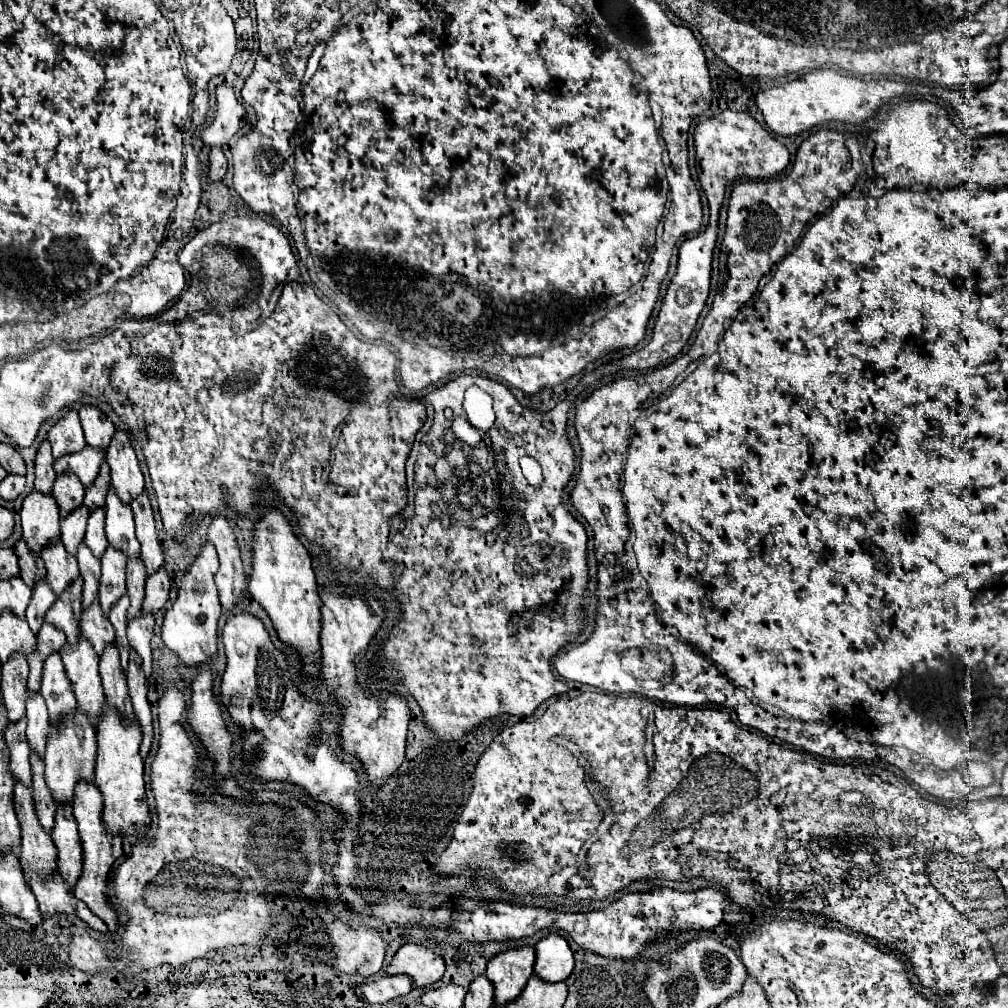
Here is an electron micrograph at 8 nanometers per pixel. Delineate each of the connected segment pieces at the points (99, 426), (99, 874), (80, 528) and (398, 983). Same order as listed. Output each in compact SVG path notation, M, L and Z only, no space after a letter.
M82 405L78 415L80 415L84 435L86 435L86 443L92 447L106 449L112 439L112 433L116 431L114 423L94 405Z
M80 779L76 783L76 789L74 789L74 801L72 801L72 807L74 807L74 819L78 823L78 831L80 831L80 841L82 841L82 849L84 849L84 869L82 869L82 875L78 879L78 889L74 887L74 893L80 901L84 901L92 913L96 913L106 925L108 929L114 933L116 931L116 913L112 911L112 907L106 903L106 879L108 879L108 873L114 865L114 861L122 855L122 839L120 835L114 835L106 829L106 823L102 819L102 811L104 811L104 801L102 801L102 793L98 789L98 785L94 781L86 781L86 779Z
M80 505L78 509L74 509L68 517L62 519L62 541L64 547L68 549L68 553L76 555L76 547L82 543L84 539L84 531L86 531L86 519L90 515L90 509L86 505Z
M382 975L380 979L356 987L356 995L368 1003L386 1003L394 997L410 993L414 987L408 975Z

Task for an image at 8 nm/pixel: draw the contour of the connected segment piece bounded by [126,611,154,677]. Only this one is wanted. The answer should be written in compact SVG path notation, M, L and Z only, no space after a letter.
M142 611L138 617L128 621L128 641L130 647L136 649L136 653L142 657L142 669L146 677L152 675L152 651L150 651L150 639L154 629L154 615L150 611Z

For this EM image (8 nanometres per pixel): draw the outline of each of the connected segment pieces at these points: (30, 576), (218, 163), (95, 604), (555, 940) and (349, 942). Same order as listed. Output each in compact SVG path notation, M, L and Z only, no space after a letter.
M20 539L16 543L14 553L20 559L20 577L22 577L22 581L26 581L28 587L32 587L38 579L46 577L46 567L44 567L42 557L38 553L34 553L24 539Z
M220 147L212 149L210 151L210 173L208 173L208 177L212 181L220 181L226 175L226 169L228 169L228 159L226 159L224 151Z
M98 597L92 601L90 607L82 609L80 631L88 637L88 641L92 641L92 645L94 645L94 649L98 653L102 653L106 643L114 643L116 641L114 639L114 627L110 625L108 617L104 617Z
M550 933L536 945L536 965L534 973L544 981L564 981L570 977L574 969L574 953L568 941L558 935Z
M340 919L336 925L338 929L328 929L336 949L336 967L342 973L358 973L364 977L378 973L386 953L384 933L368 925L348 929Z

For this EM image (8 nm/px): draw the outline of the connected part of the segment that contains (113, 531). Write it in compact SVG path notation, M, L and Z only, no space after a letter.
M110 489L106 497L106 537L110 545L120 545L126 555L140 553L140 543L134 535L132 509L120 501L114 489Z

